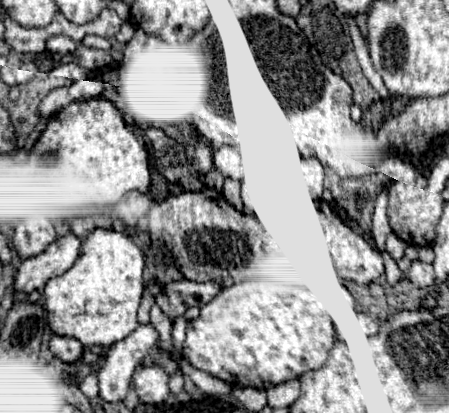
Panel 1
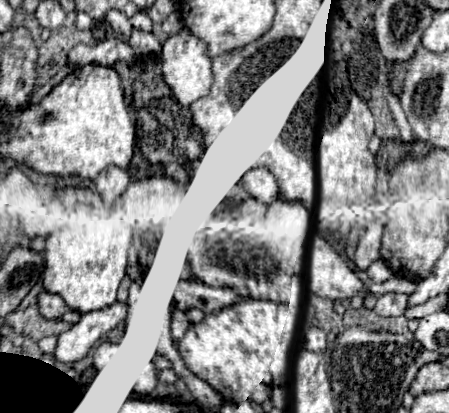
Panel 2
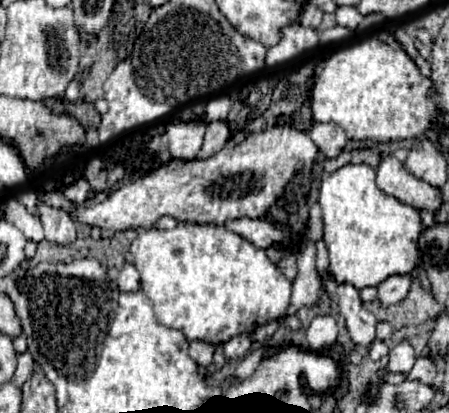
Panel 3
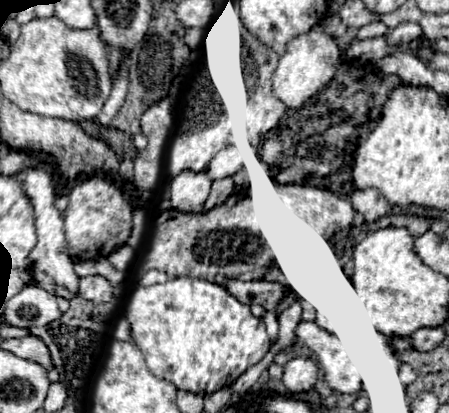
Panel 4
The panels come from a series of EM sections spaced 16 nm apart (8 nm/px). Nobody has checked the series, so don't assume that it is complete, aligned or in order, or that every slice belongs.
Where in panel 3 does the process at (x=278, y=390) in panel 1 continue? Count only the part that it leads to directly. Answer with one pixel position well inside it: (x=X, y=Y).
(x=201, y=352)

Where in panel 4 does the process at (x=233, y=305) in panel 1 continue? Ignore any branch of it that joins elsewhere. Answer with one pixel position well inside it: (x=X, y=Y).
(x=199, y=335)

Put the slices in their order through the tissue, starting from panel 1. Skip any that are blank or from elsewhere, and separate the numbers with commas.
1, 4, 2, 3

